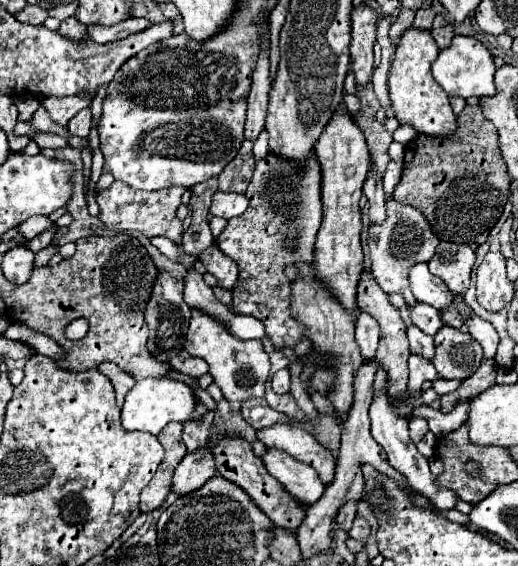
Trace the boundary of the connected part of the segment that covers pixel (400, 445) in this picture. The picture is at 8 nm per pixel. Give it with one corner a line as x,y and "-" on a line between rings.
379,366
377,378
375,378
375,398
373,398
373,404
371,404
371,410
369,410
371,434
373,434
373,438
375,438
375,440
381,444
381,448
387,452
389,464
407,478
409,486
411,486
415,492
419,492
419,494
423,494
425,498
429,498
431,504
433,504
435,508
439,508
439,510
455,508
457,496
453,494
453,490
435,486
435,476
433,476
431,470
429,470
427,458
417,452
417,448
415,448
413,442
409,442
409,434
407,434
407,424
409,424
409,420
407,420
407,418
397,418
397,416
393,414
391,406
387,404
385,388
387,388
387,378
385,378
385,372
381,370
381,366

